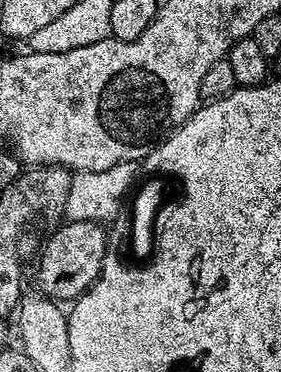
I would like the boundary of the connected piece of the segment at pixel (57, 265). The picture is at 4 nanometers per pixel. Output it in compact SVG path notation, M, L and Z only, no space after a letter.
M66 221L46 242L37 266L38 291L57 302L74 301L99 277L103 260L108 253L107 236L100 223Z

